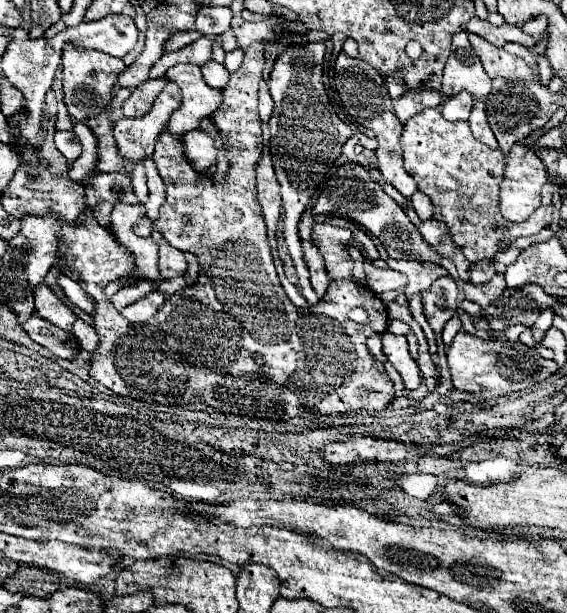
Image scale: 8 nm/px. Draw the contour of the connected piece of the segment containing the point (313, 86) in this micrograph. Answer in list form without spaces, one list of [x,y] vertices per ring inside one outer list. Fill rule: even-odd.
[[[323,42],[289,44],[273,62],[273,70],[269,76],[269,90],[267,90],[265,78],[259,88],[259,116],[263,122],[269,122],[269,128],[271,128],[271,158],[273,158],[277,180],[281,184],[285,238],[287,238],[289,254],[297,268],[301,294],[307,298],[309,304],[317,304],[317,294],[311,288],[309,268],[305,264],[305,256],[301,248],[299,220],[309,200],[313,198],[319,182],[323,180],[325,172],[329,170],[329,166],[333,166],[333,162],[341,154],[343,142],[349,136],[353,136],[351,128],[345,122],[341,122],[341,118],[337,116],[337,112],[333,110],[325,94],[325,88],[321,82],[323,56],[325,56]],[[273,100],[275,100],[275,110],[273,110]]]

